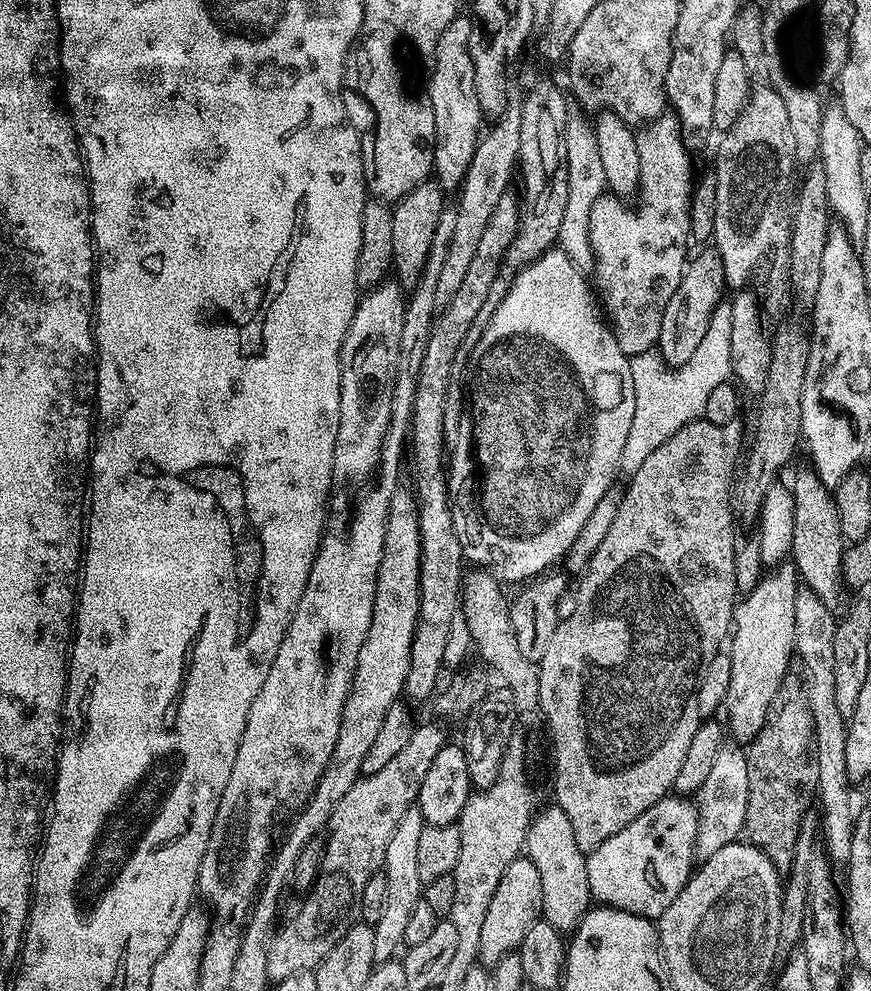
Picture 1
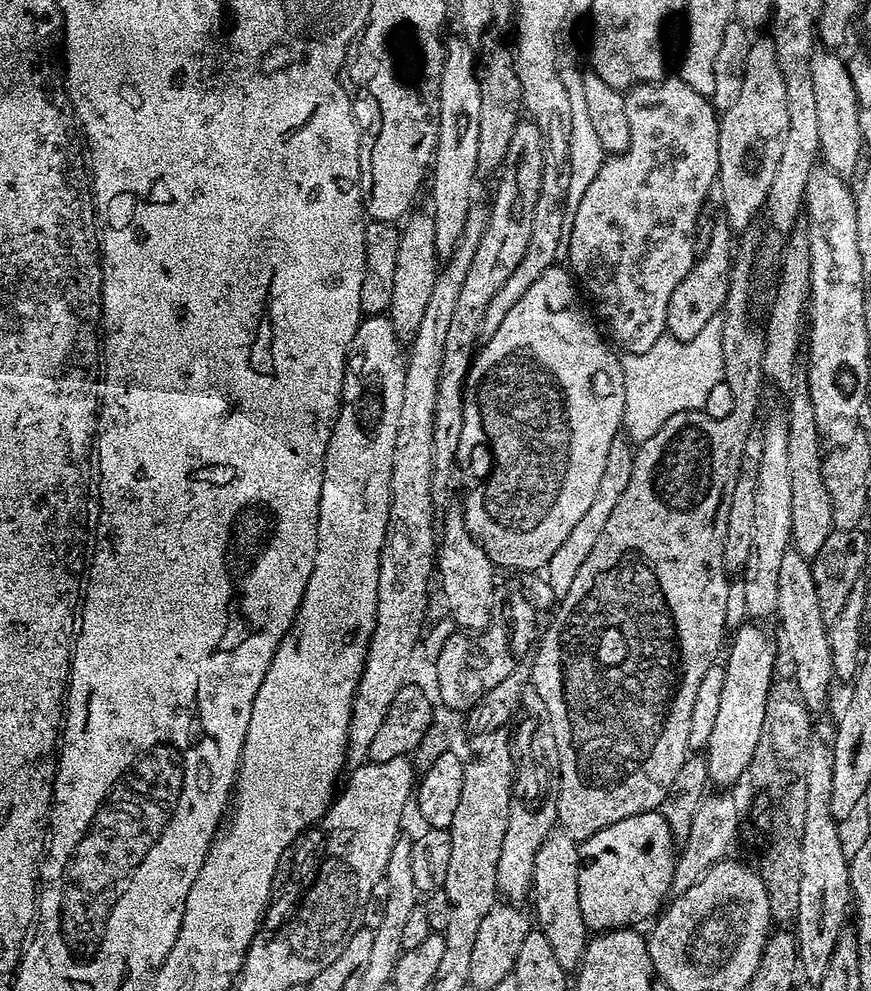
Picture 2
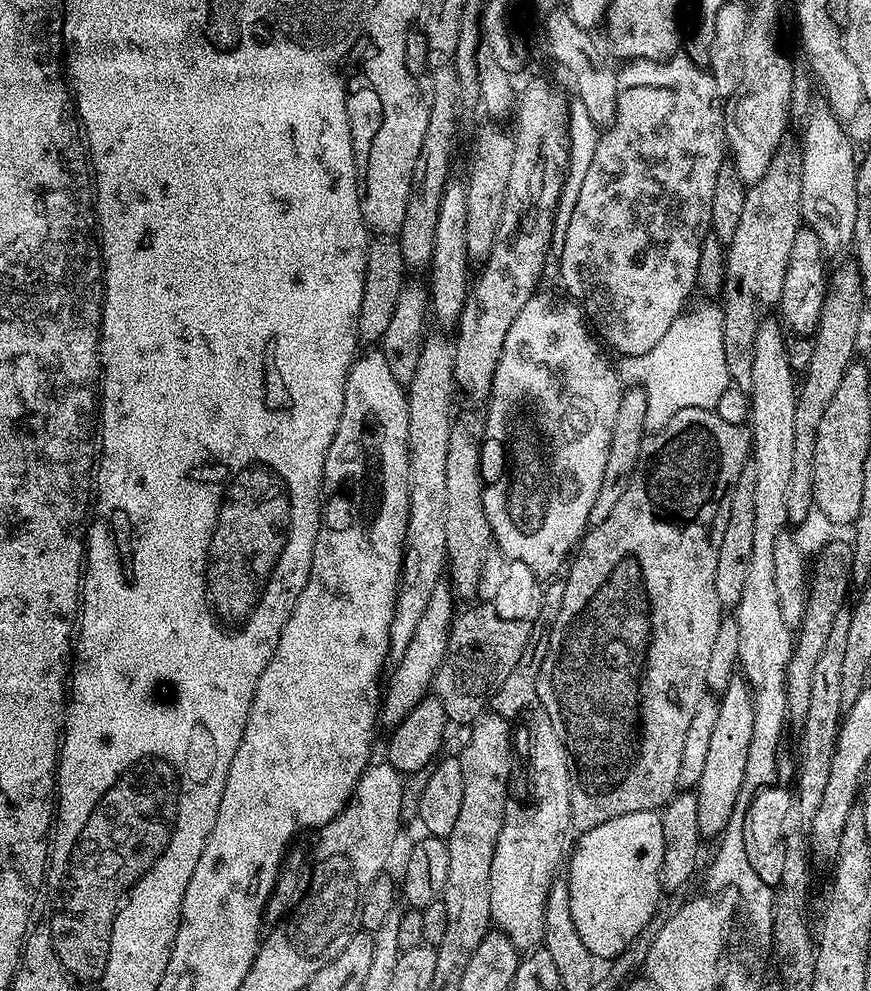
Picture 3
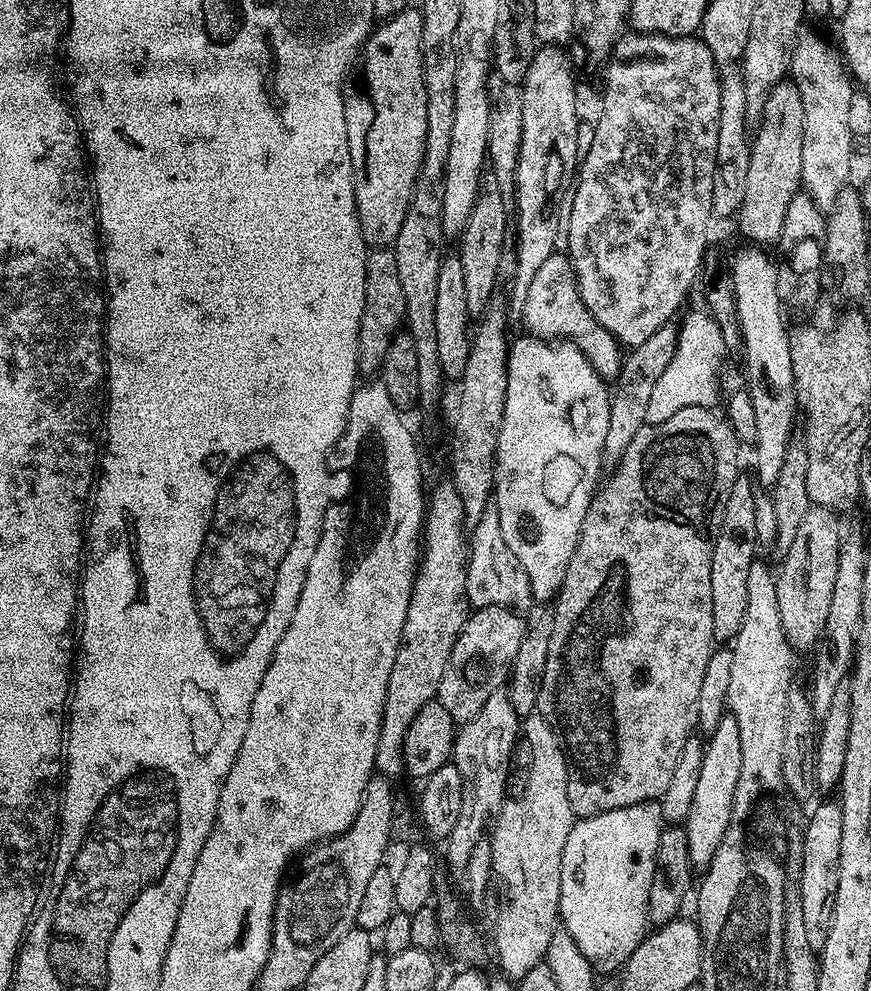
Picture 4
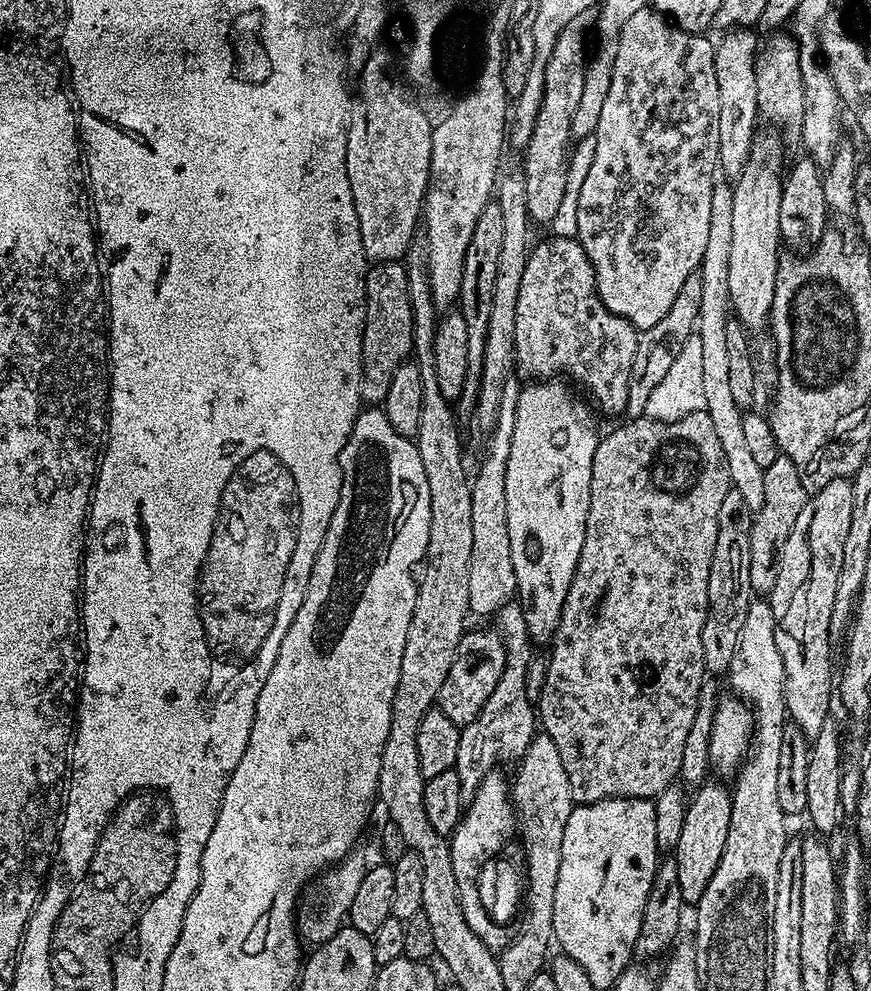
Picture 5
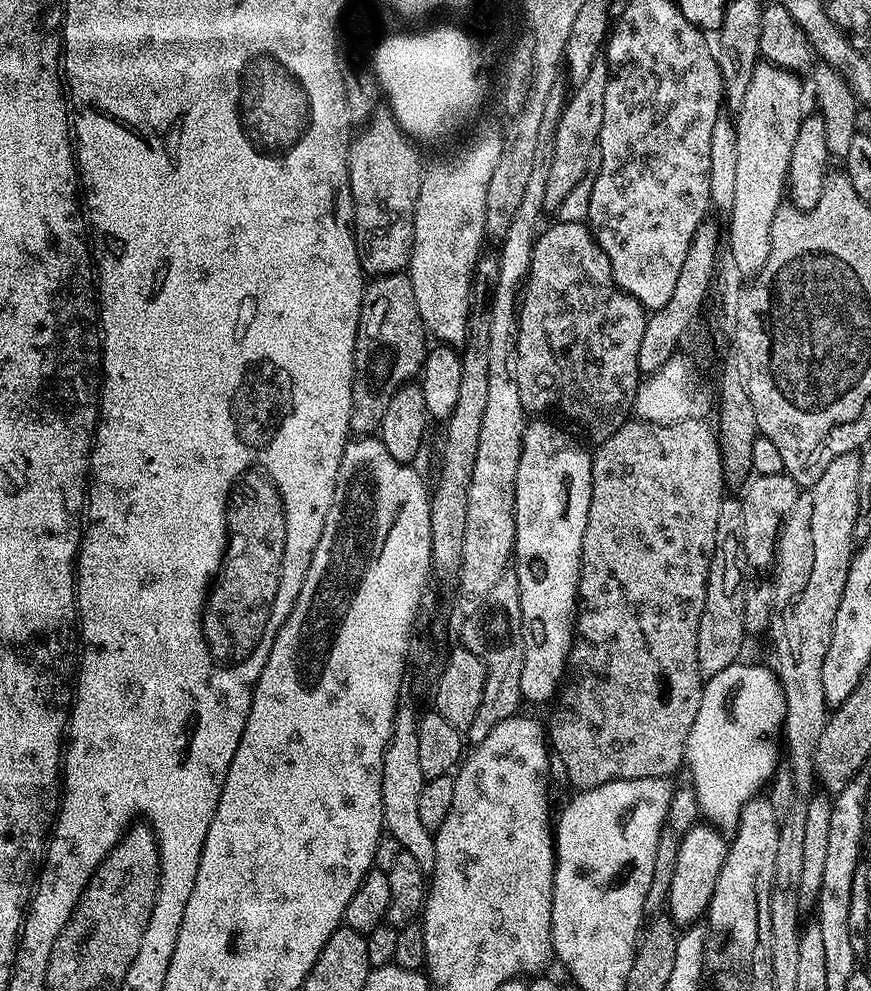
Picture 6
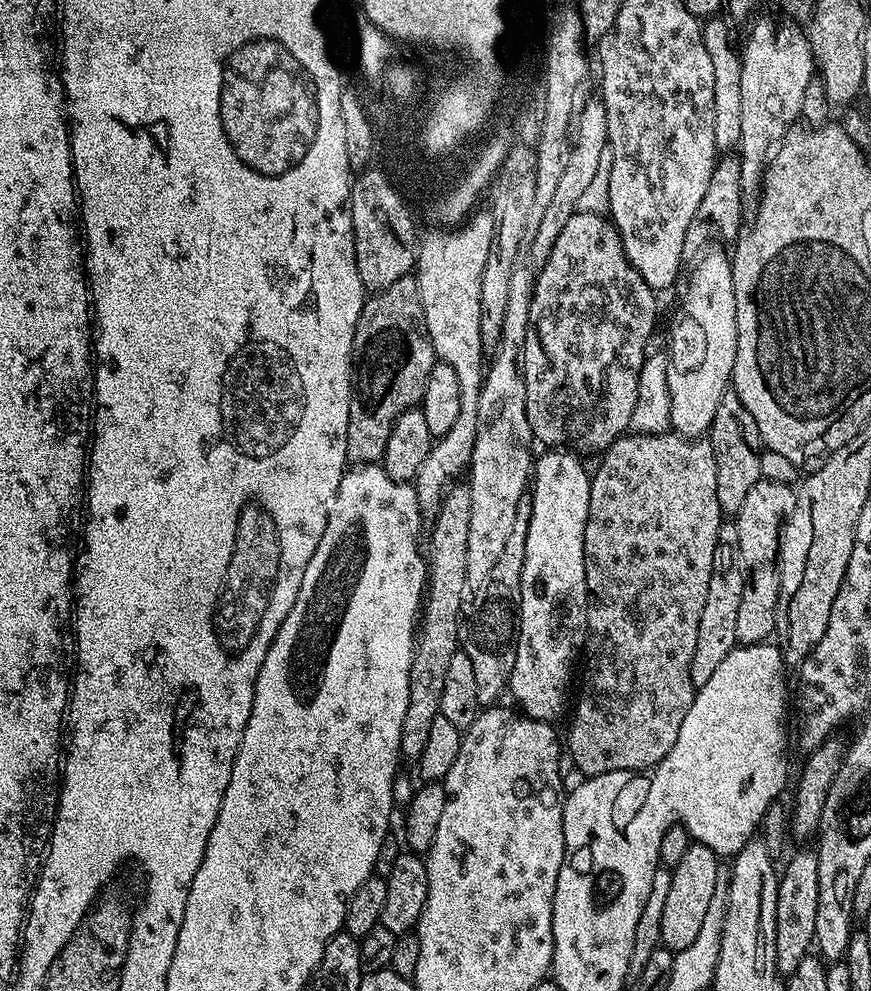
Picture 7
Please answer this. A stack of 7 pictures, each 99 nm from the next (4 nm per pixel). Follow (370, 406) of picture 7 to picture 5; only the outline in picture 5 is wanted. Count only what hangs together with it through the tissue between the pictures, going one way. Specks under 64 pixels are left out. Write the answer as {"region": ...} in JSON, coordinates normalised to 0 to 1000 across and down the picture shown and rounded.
{"region":[[[457,262],[428,265],[418,279],[418,340],[413,362],[413,403],[419,409],[435,409],[448,394],[452,373],[474,358],[473,310],[464,266]]]}

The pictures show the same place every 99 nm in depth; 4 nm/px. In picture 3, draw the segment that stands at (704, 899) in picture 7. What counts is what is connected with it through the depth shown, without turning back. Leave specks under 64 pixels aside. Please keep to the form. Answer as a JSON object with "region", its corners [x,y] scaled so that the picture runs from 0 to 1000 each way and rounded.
{"region":[[[842,684],[831,698],[825,699],[824,725],[820,729],[820,741],[815,745],[815,757],[811,761],[811,774],[797,796],[801,805],[801,834],[805,845],[825,845],[838,821],[843,821],[843,809],[847,809],[847,797],[856,785],[856,759],[861,757],[861,740],[866,737],[866,712],[859,688]]]}

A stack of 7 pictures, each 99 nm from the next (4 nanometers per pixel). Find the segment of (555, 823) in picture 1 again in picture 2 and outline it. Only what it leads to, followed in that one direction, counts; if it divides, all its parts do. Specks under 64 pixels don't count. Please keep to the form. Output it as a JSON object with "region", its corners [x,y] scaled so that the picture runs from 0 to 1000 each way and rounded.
{"region":[[[646,838],[635,839],[618,858],[613,868],[608,909],[615,915],[613,928],[618,939],[627,942],[645,979],[657,983],[665,978],[675,957],[677,937],[668,926],[664,914],[664,878],[666,877],[666,852],[656,848]]]}

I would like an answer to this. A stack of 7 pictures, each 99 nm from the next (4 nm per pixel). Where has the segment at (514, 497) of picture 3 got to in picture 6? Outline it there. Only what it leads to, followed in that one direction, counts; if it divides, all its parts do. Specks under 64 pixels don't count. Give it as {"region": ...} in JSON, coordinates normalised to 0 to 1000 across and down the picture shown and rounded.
{"region":[[[615,422],[615,424],[605,429],[602,433],[602,445],[599,446],[599,462],[595,462],[595,482],[590,486],[590,494],[592,495],[592,551],[590,554],[590,576],[595,583],[595,595],[597,596],[597,606],[599,607],[599,648],[602,649],[602,663],[599,664],[599,700],[602,706],[620,710],[623,706],[633,707],[635,703],[639,701],[641,695],[644,693],[645,687],[650,681],[650,675],[652,672],[652,661],[657,655],[657,648],[659,645],[659,639],[661,636],[661,620],[664,617],[664,602],[666,600],[666,560],[668,559],[668,539],[673,539],[673,527],[675,526],[675,520],[677,519],[677,503],[680,502],[680,460],[677,456],[674,456],[666,448],[660,448],[657,445],[657,440],[652,436],[646,436],[638,428],[633,428],[633,423],[629,422]]]}

